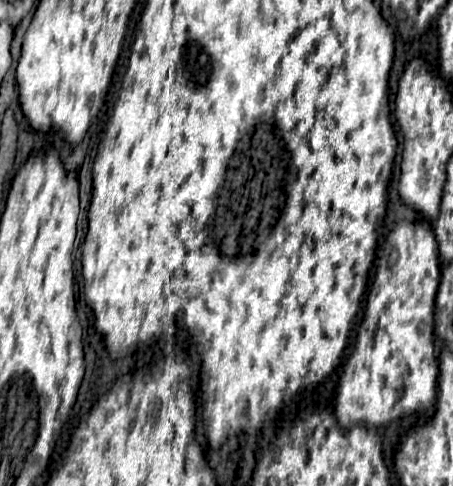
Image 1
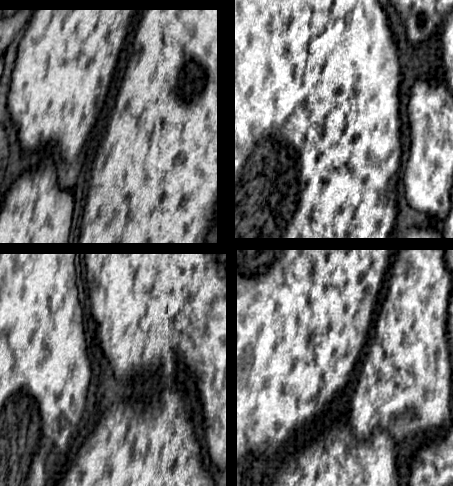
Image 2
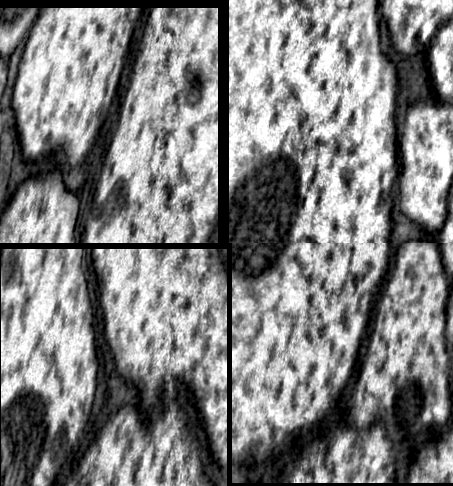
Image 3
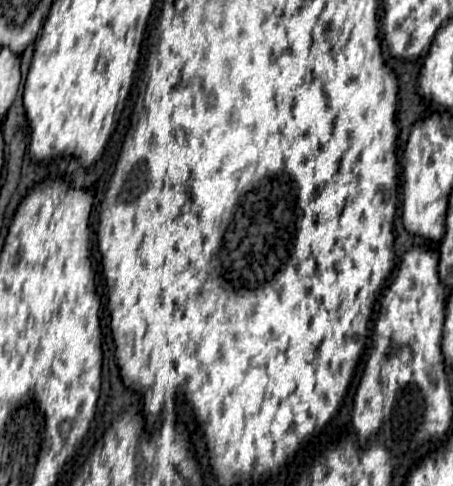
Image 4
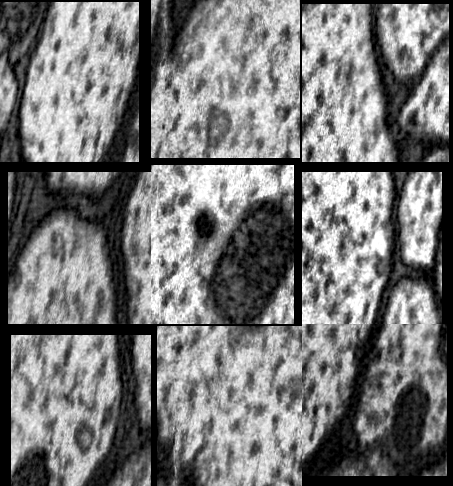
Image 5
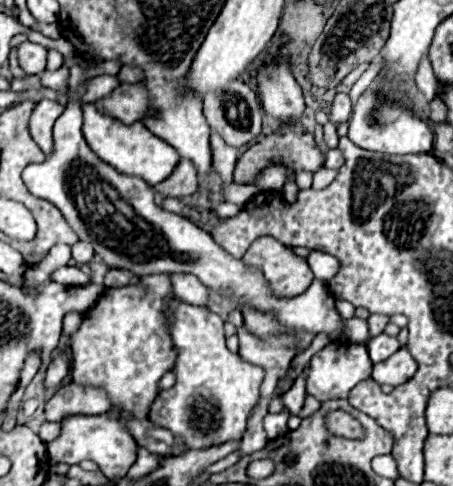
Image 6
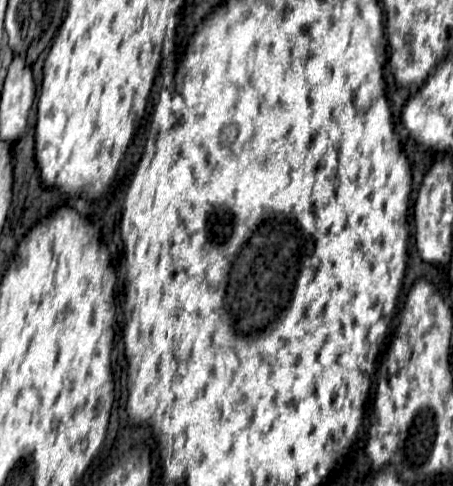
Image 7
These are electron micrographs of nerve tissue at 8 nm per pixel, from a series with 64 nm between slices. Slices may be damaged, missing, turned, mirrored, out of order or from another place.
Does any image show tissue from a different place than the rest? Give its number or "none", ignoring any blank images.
6

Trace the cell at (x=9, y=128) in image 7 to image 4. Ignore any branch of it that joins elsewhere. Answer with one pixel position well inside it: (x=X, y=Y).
(x=0, y=92)

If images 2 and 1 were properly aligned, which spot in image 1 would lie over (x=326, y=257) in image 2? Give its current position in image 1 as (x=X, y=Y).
(x=316, y=250)

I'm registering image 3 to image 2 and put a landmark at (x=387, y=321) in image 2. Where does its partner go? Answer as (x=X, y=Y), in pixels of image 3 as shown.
(x=382, y=310)

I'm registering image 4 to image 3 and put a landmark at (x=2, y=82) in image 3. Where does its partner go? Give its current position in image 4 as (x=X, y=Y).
(x=11, y=75)

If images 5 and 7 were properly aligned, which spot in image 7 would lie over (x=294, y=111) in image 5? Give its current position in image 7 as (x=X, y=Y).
(x=297, y=115)

